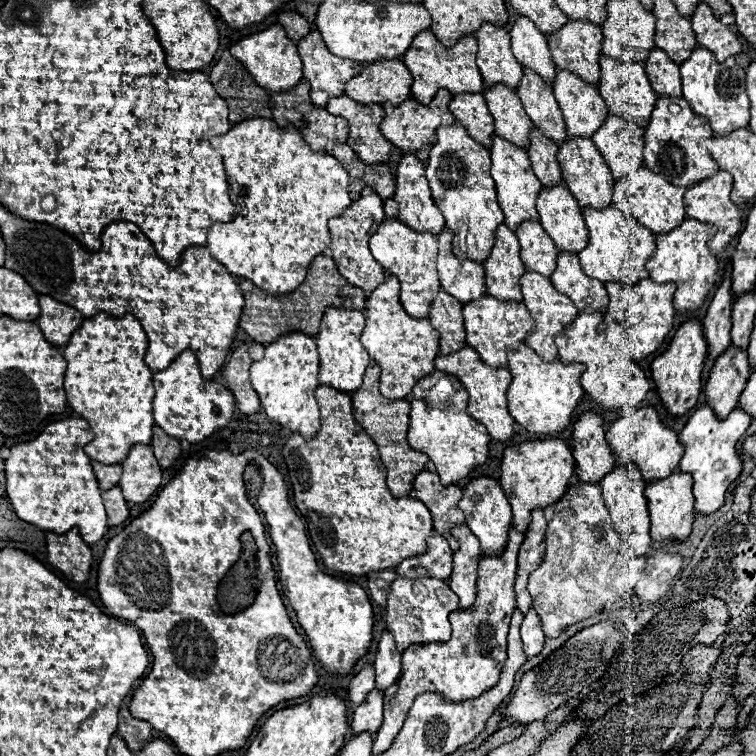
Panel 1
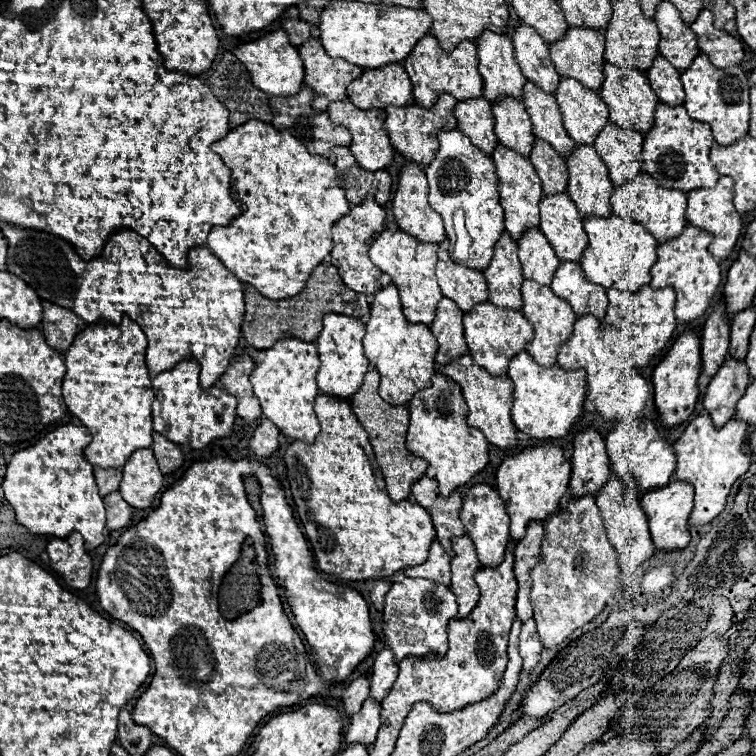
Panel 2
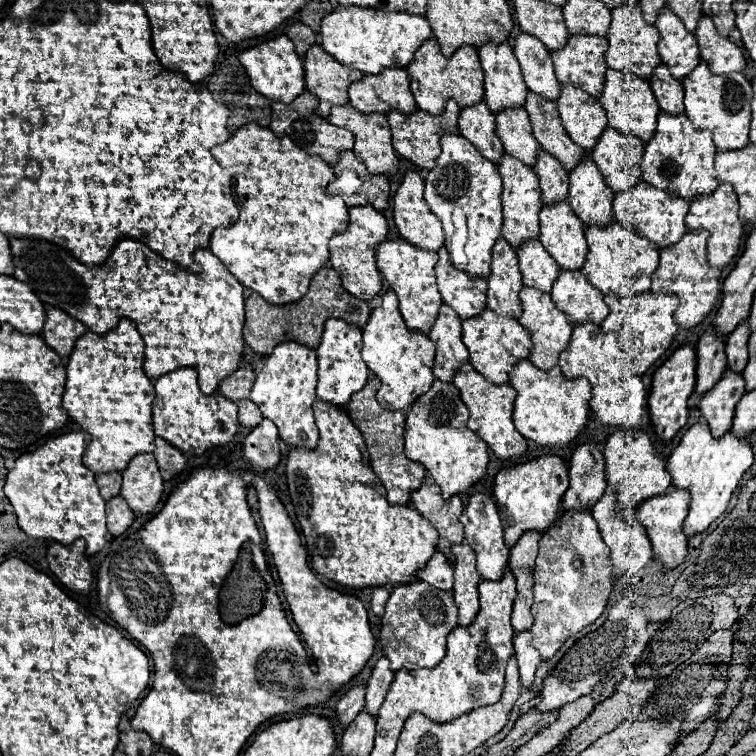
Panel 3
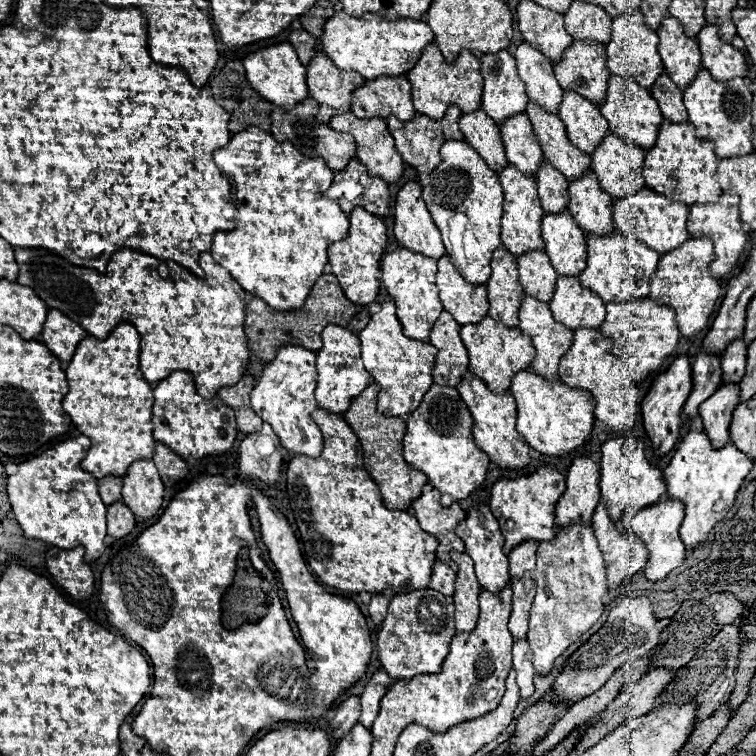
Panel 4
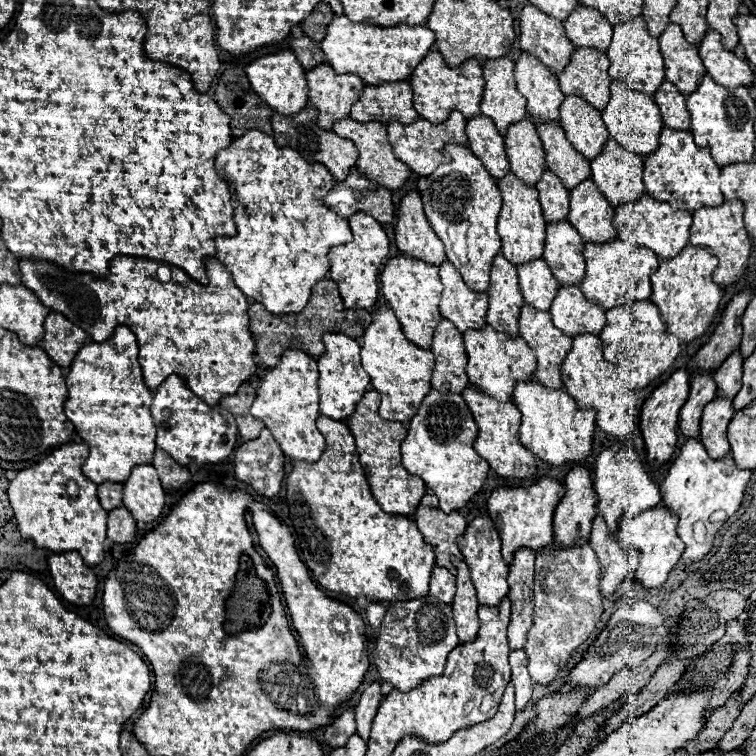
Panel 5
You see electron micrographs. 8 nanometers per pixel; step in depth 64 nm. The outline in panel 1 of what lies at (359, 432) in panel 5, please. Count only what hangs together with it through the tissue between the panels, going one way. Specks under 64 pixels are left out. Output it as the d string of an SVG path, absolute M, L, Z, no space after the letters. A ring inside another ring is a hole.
M368 366L362 386L352 394L354 416L356 416L356 422L370 434L370 438L378 446L380 460L386 468L386 484L392 492L392 496L402 498L402 496L408 496L408 492L412 490L412 482L424 470L424 466L428 462L428 456L412 450L406 442L410 402L408 400L388 400L388 398L384 398L378 390L378 382L380 382L380 368L378 366Z

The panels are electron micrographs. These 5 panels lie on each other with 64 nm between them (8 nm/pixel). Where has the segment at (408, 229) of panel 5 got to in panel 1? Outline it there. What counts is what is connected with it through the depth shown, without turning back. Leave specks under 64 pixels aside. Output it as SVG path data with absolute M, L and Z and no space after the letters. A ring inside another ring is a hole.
M404 154L396 172L394 200L398 204L398 220L418 232L442 232L444 216L430 198L430 186L424 176L426 166L410 154Z

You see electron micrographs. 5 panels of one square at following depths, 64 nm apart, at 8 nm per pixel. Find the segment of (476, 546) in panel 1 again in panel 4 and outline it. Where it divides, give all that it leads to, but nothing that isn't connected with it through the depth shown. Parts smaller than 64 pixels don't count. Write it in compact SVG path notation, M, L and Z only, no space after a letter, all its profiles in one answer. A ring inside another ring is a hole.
M452 552L452 560L458 566L456 572L456 592L454 592L454 608L456 608L456 630L472 632L478 622L478 596L480 588L474 576L474 564L470 556Z

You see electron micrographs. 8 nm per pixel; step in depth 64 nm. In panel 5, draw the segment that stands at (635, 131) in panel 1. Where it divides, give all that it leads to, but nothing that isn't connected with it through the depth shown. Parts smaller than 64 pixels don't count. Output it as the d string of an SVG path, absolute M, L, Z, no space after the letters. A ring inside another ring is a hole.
M612 138L600 156L592 160L592 180L612 208L644 196L642 170L644 158L626 152L626 148L620 148Z

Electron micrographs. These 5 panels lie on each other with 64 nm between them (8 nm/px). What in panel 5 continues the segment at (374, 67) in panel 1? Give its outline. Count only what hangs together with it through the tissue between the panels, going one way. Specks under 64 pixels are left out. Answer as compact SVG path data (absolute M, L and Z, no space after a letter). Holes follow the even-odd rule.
M394 82L382 86L366 86L360 100L352 106L350 118L356 122L400 122L412 124L420 116L412 108L412 88L408 82Z

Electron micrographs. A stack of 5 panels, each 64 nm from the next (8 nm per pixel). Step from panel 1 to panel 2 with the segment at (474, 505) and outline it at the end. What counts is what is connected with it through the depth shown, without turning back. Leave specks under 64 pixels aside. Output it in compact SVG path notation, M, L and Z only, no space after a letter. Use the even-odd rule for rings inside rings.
M486 484L472 486L464 498L460 520L466 526L466 534L470 536L470 540L474 540L480 566L494 568L494 564L500 564L504 560L504 552L506 552L506 544L510 542L510 536L508 536L508 514L498 492Z

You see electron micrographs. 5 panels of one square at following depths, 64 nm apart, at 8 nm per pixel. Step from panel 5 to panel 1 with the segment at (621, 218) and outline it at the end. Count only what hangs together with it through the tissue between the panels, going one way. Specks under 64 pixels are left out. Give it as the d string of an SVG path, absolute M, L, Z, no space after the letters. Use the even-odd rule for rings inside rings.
M640 168L638 172L622 178L614 186L614 196L612 204L624 214L640 220L642 226L652 230L654 234L666 234L678 228L684 222L684 192L686 188L682 186L672 186L668 184L662 176L650 172L648 168Z

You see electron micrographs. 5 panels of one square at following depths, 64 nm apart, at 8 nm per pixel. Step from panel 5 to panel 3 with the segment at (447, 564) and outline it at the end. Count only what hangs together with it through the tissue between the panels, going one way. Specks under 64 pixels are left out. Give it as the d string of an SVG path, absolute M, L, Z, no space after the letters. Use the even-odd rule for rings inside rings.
M422 484L418 492L412 494L412 506L436 528L440 534L438 550L450 560L452 544L462 544L462 526L458 522L462 514L462 502L458 496L444 502L440 488L436 484Z

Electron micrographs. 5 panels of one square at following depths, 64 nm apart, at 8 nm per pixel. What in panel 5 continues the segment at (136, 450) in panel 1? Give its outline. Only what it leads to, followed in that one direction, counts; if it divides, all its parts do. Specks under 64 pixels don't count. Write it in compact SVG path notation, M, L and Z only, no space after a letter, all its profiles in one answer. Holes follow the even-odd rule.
M140 464L124 484L124 508L136 522L154 522L164 510L164 488L154 466Z

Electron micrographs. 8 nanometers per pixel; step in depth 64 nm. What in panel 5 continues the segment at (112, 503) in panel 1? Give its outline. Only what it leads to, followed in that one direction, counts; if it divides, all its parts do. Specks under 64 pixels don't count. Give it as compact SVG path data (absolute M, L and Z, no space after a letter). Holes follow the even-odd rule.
M126 508L108 512L108 538L116 544L128 544L136 536L136 522Z

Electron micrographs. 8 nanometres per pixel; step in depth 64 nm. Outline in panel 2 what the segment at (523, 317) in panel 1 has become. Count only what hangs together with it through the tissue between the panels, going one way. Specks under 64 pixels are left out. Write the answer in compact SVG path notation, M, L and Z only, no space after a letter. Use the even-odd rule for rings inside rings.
M482 302L472 312L464 314L464 338L470 348L470 356L478 366L490 372L490 376L502 376L506 374L514 354L524 352L526 344L532 340L532 324L522 316L522 312L496 308L490 302Z

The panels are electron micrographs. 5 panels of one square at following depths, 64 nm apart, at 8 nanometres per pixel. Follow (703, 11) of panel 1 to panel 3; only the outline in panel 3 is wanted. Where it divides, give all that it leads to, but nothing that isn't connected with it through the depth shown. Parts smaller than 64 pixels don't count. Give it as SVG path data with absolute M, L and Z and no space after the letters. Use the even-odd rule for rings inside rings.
M704 16L694 34L698 38L702 60L708 64L710 72L720 76L730 72L742 72L746 68L742 50L732 40L722 38L710 18Z

